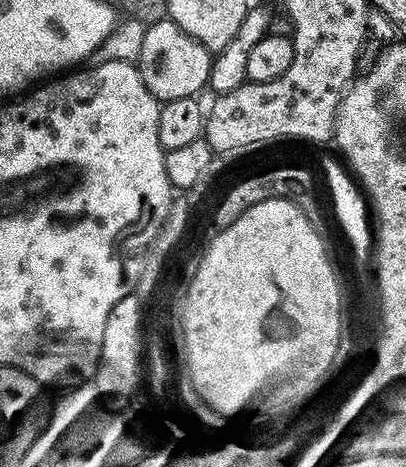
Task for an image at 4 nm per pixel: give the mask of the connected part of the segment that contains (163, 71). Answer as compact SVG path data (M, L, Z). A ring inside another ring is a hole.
M166 16L159 22L155 22L146 27L137 65L139 67L141 80L145 82L145 88L149 88L151 95L158 98L160 103L165 103L169 100L196 97L200 93L198 90L201 88L204 89L207 86L212 61L212 51L206 50L197 40L193 40L193 36L186 34L172 18Z

